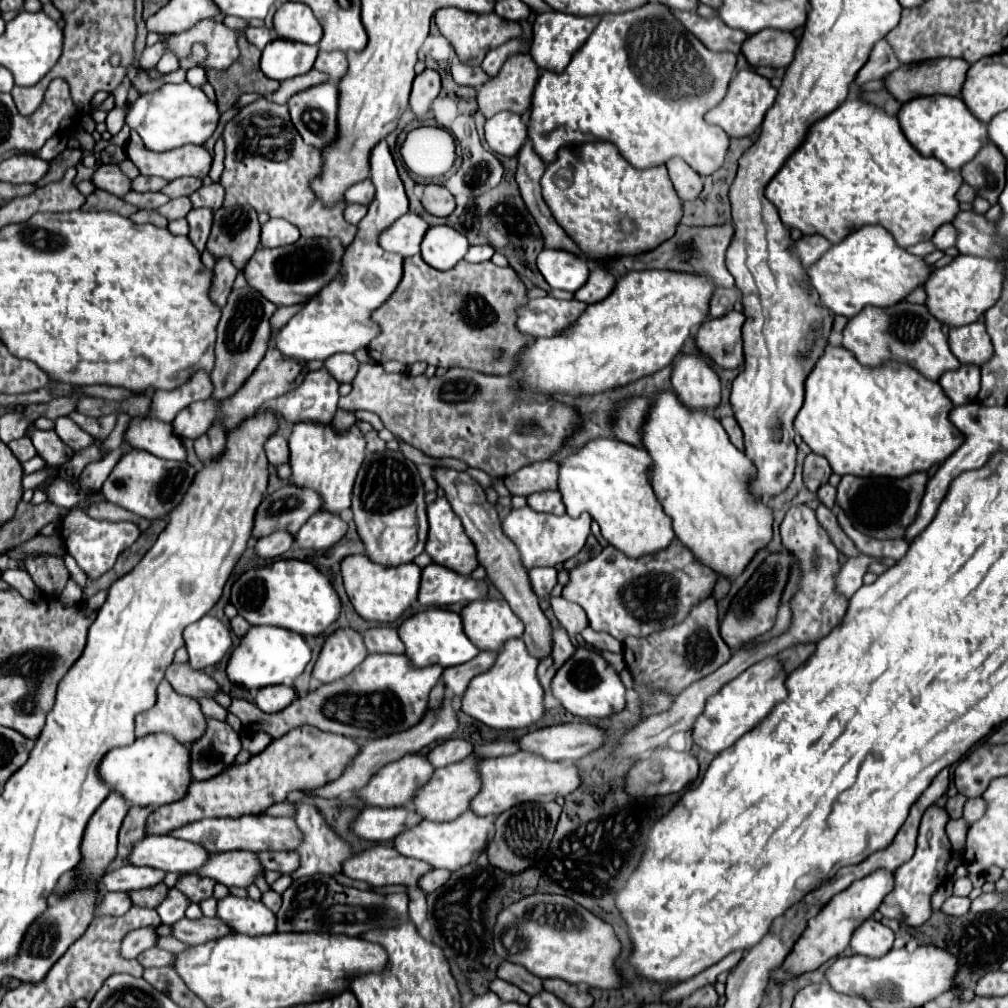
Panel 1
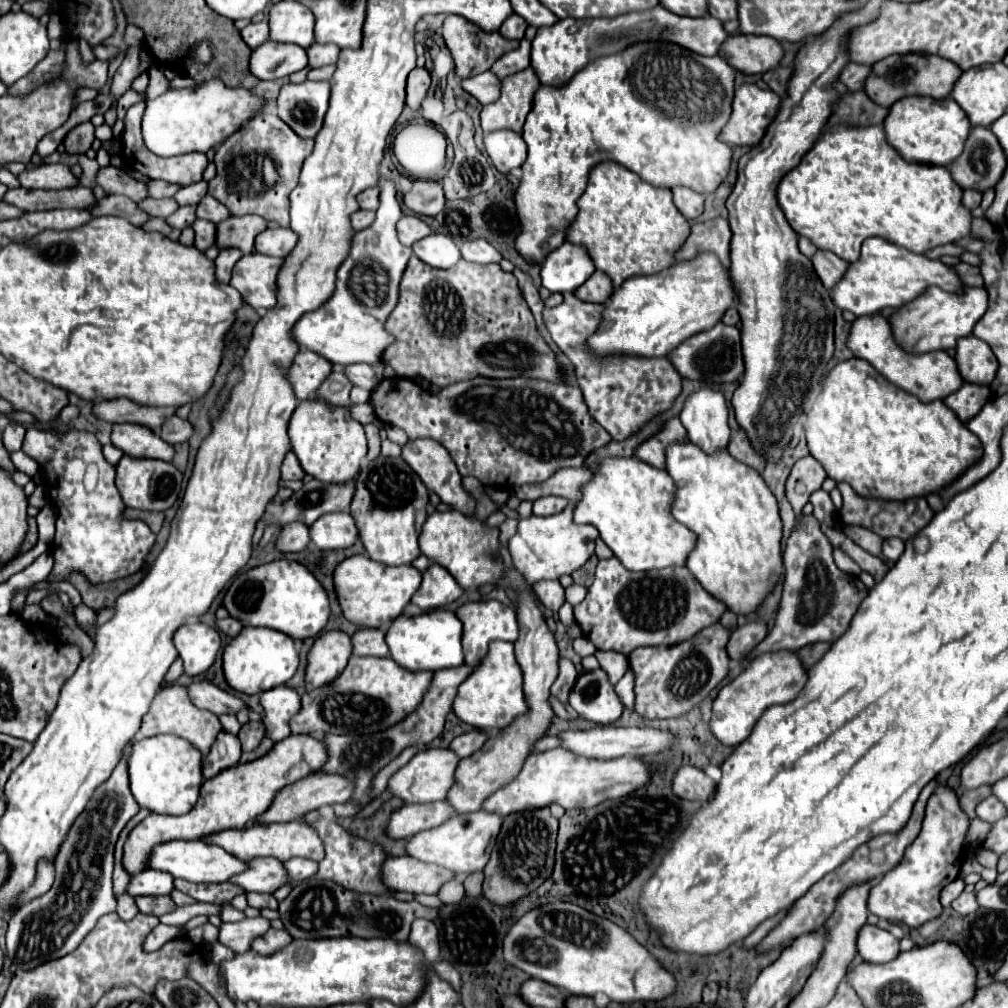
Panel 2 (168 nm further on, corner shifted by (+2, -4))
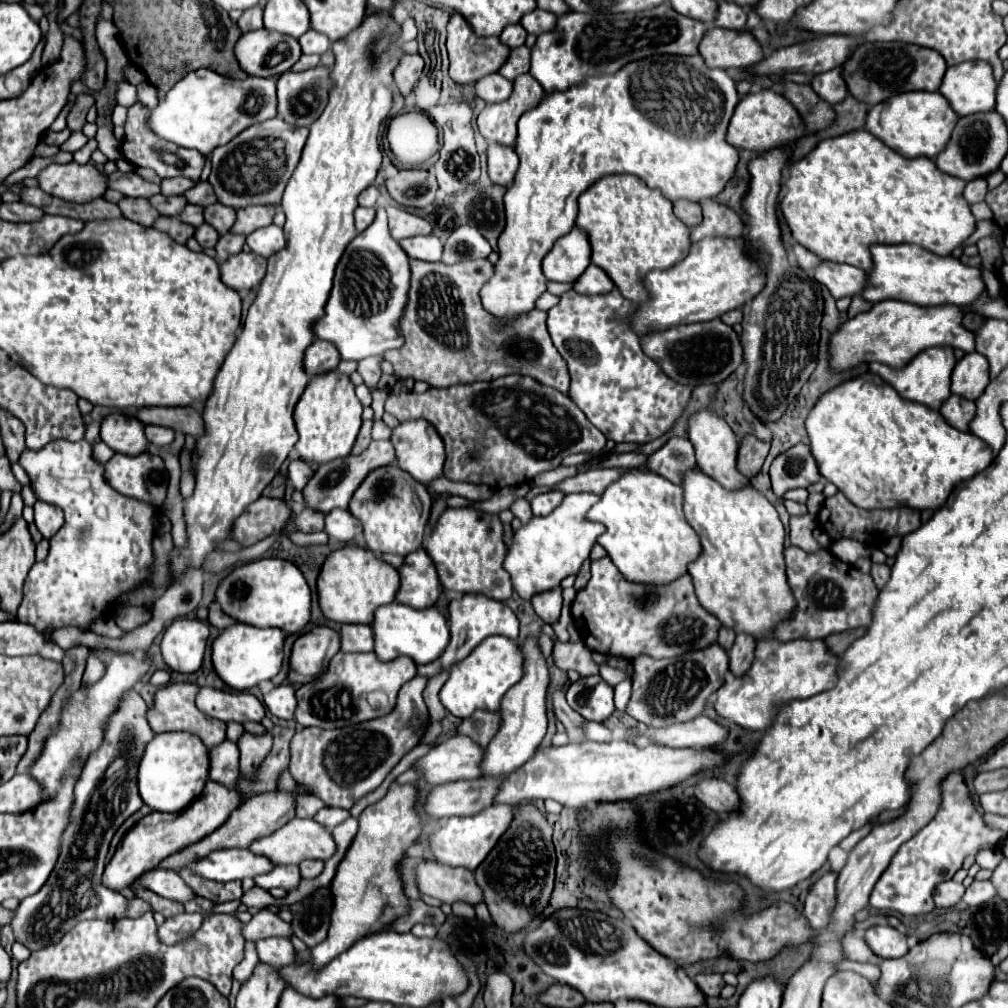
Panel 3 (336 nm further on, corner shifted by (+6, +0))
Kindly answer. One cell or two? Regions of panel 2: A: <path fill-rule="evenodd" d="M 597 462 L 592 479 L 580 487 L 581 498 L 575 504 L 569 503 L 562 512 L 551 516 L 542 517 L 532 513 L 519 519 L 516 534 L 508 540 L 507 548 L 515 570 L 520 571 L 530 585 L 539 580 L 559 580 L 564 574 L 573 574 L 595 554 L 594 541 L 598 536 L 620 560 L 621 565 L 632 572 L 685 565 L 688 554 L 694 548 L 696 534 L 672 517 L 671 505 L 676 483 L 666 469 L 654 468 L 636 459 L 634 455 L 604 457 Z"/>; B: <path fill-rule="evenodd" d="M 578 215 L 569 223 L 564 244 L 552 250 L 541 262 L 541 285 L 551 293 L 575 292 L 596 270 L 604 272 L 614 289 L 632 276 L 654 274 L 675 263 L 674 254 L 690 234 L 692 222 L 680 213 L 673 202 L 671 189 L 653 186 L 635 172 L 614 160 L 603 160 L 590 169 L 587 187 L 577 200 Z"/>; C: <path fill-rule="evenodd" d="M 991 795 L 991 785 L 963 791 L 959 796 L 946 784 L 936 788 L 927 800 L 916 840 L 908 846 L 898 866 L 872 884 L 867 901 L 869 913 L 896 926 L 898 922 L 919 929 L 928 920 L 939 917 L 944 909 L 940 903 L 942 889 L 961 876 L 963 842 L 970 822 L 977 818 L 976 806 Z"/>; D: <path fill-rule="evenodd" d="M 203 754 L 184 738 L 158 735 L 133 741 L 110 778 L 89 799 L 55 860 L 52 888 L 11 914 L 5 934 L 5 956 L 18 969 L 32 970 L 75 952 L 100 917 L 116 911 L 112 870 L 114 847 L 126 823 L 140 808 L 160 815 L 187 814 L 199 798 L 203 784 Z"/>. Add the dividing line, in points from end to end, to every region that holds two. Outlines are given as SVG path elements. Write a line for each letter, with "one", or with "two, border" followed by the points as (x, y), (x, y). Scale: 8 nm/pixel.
A: two, border (574, 504), (572, 506), (572, 519), (576, 523), (590, 523), (595, 527), (599, 535)
B: two, border (565, 241), (579, 245), (596, 269)
C: two, border (958, 796), (959, 807), (971, 820)
D: two, border (124, 755), (126, 758), (128, 789), (139, 808)

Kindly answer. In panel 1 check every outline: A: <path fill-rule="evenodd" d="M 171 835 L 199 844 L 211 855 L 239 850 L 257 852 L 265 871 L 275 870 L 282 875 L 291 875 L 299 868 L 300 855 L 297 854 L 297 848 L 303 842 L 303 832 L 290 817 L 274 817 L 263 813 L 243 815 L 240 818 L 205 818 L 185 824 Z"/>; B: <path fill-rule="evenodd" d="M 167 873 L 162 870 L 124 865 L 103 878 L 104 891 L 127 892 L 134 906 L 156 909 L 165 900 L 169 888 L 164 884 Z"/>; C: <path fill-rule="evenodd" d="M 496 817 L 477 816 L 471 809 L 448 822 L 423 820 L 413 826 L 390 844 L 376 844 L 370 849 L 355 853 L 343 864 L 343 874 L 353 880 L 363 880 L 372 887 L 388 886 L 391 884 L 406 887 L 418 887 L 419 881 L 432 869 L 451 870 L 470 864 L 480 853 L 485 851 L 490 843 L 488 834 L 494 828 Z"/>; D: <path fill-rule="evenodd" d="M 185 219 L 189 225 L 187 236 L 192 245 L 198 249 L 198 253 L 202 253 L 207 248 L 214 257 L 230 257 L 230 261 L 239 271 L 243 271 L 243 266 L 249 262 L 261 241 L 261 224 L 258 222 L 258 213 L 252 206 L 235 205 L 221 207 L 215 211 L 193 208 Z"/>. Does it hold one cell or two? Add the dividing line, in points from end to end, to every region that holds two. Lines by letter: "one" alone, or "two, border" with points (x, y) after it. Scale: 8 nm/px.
A: two, border (296, 851), (270, 850), (258, 853)
B: two, border (162, 883), (157, 883), (151, 887), (133, 889), (128, 892)
C: two, border (390, 845), (403, 855), (427, 861), (433, 868)
D: two, border (213, 211), (210, 233), (205, 244), (206, 247)

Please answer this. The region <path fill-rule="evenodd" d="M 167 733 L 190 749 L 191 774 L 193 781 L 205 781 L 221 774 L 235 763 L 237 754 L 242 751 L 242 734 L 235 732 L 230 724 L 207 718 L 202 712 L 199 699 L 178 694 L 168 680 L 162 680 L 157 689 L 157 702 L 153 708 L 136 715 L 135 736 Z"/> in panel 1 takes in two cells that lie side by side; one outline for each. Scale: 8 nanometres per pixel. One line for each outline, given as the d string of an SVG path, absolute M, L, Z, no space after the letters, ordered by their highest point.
M165 679L158 685L156 705L136 715L135 736L140 738L147 734L167 733L181 744L190 745L204 736L207 726L207 716L202 712L199 699L178 694Z
M207 718L207 724L204 736L187 745L193 781L205 781L221 774L235 763L242 751L242 734L235 732L230 724L211 718Z

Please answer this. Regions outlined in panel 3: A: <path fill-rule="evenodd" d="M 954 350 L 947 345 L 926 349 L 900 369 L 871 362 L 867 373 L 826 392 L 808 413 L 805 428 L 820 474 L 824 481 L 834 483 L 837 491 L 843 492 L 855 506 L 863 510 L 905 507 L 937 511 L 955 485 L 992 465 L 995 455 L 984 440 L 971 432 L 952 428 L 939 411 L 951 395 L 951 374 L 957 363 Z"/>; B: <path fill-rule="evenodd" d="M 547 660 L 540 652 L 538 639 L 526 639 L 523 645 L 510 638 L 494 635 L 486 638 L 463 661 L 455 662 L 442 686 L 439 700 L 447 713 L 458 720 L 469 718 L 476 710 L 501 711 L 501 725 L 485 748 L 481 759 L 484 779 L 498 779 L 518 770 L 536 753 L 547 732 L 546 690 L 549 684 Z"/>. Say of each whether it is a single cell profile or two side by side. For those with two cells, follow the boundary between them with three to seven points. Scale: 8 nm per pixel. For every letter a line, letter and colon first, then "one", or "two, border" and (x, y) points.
A: two, border (869, 371), (882, 377), (906, 399), (923, 403), (938, 411)
B: two, border (521, 645), (523, 673), (519, 680), (502, 696), (500, 709)

